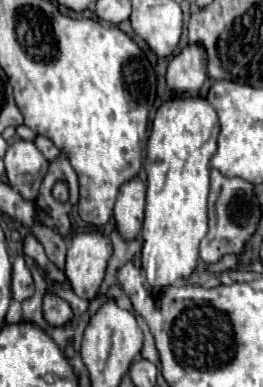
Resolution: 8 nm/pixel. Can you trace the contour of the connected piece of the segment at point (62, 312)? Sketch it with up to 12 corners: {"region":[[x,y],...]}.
{"region":[[46,295],[44,317],[50,325],[64,325],[70,305],[56,295]]}

